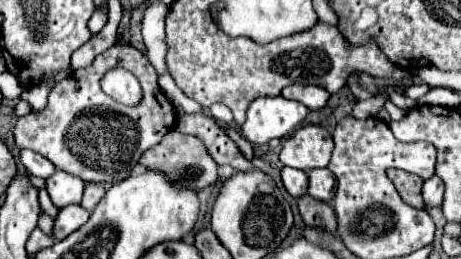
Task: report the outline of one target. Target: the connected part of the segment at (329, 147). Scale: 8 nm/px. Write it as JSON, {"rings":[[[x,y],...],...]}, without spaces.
{"rings":[[[317,124],[303,126],[289,136],[281,148],[281,162],[285,166],[299,170],[325,168],[331,160],[333,152],[333,136]]]}

